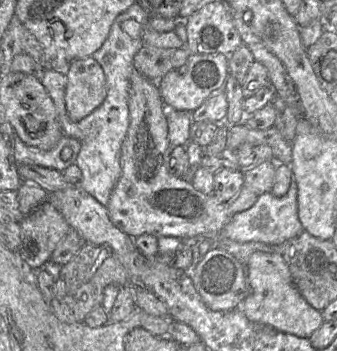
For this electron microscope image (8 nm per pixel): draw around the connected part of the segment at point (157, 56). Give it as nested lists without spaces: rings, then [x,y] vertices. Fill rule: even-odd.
[[[144,46],[135,55],[133,63],[140,74],[153,82],[158,82],[169,71],[184,66],[190,55],[186,46],[168,49]]]

